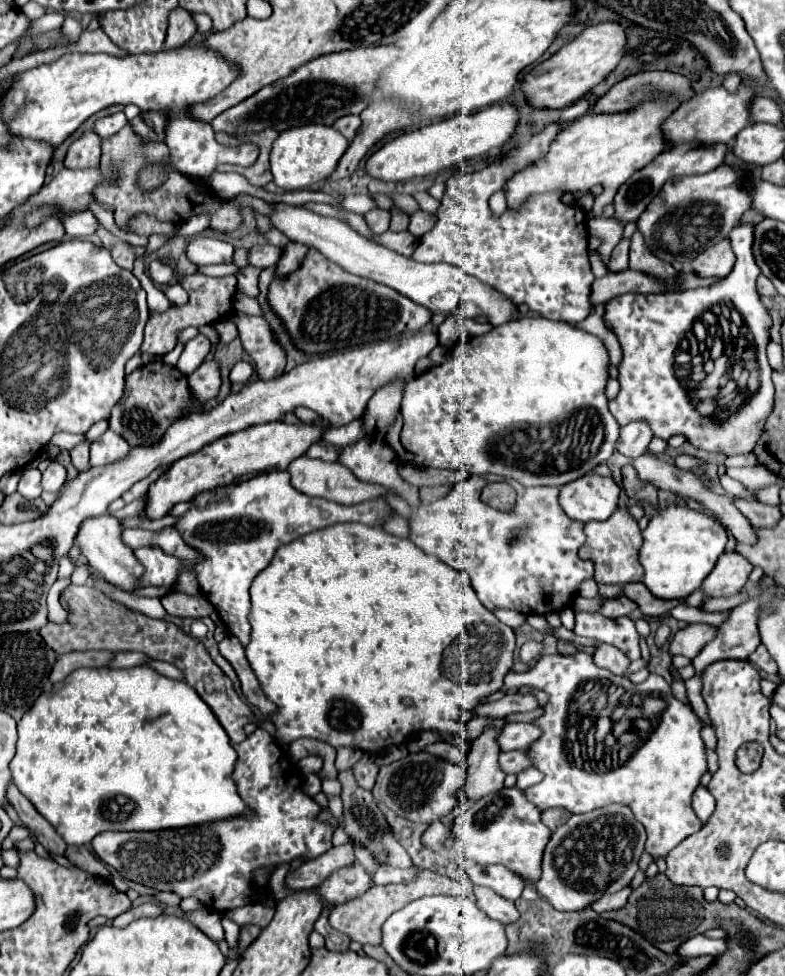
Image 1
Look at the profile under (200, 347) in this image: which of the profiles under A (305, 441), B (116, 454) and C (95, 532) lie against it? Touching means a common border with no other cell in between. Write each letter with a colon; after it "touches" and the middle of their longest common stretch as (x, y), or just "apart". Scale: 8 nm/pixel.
A: apart
B: apart
C: apart

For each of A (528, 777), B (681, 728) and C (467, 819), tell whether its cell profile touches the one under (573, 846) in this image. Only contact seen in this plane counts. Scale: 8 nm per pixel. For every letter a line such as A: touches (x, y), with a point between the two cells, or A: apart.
A: apart
B: touches (632, 813)
C: touches (542, 860)

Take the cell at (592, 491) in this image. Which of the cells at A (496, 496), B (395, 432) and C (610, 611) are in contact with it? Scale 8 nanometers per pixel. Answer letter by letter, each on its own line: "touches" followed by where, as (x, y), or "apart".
A: apart
B: touches (576, 479)
C: apart

